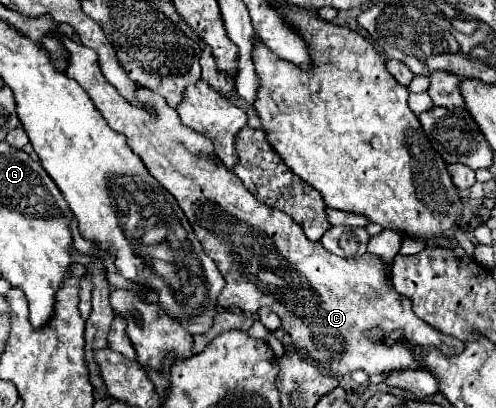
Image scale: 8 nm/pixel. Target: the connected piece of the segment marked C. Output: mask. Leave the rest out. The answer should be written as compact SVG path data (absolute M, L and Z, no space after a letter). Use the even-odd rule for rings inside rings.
M66 37L62 41L70 51L66 75L84 87L106 123L114 131L126 135L130 149L144 161L150 175L174 195L196 239L202 243L204 253L214 259L220 269L226 281L218 295L220 307L238 307L250 313L256 313L260 307L270 307L282 319L282 329L292 337L292 343L308 351L316 361L326 361L326 367L336 375L346 375L356 369L368 375L404 367L420 369L412 355L412 347L416 345L434 345L444 355L462 351L462 341L432 331L432 327L426 327L426 323L420 323L420 319L412 315L408 299L400 299L388 283L386 267L380 257L364 253L344 259L328 253L322 243L308 241L294 219L256 201L240 179L220 165L208 137L182 125L176 111L168 107L160 95L152 91L148 91L148 97L144 95L144 99L156 107L154 115L142 107L130 105L104 79L96 61L96 51L76 45ZM370 327L378 327L382 335L400 329L404 341L392 347L380 341L368 343L364 331Z

